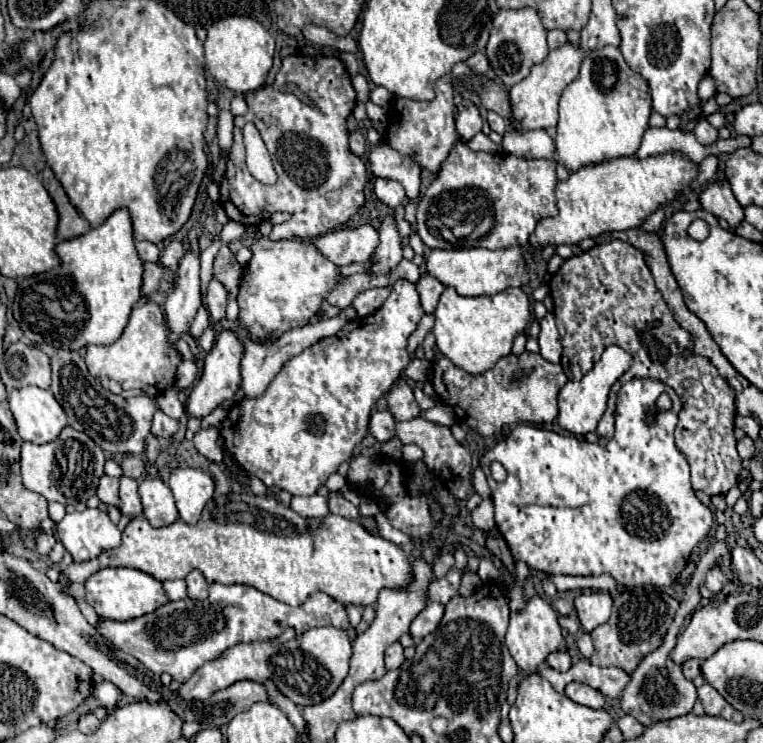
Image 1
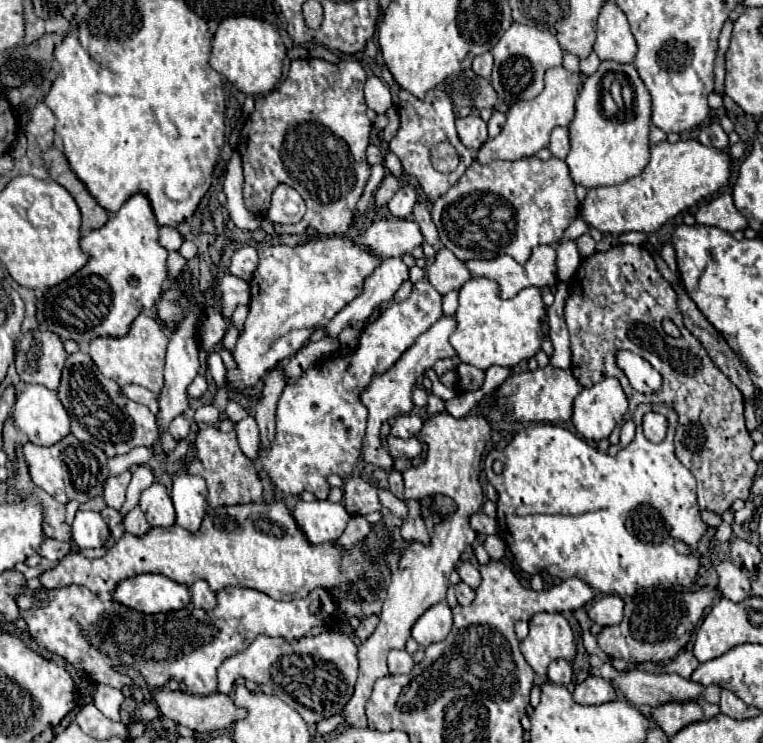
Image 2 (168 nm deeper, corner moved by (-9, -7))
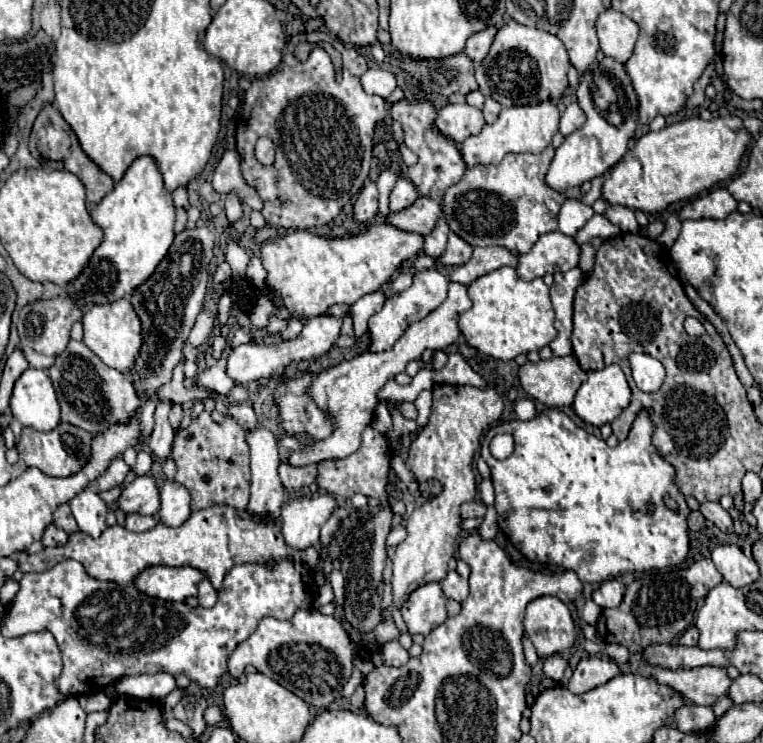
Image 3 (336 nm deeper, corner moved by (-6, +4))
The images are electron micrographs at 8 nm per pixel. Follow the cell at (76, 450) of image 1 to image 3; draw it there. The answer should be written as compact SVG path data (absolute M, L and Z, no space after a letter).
M60 423L56 429L52 429L48 433L40 433L30 427L24 427L22 435L20 435L20 457L26 463L26 467L36 467L50 477L70 477L70 475L78 473L90 461L92 439L94 439L94 435L86 433L80 427L74 427L70 423Z

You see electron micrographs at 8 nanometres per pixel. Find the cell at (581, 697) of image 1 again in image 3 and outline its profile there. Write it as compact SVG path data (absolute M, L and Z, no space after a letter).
M586 657L578 663L578 667L574 669L570 681L568 681L568 689L576 695L580 693L586 693L598 685L604 685L608 683L610 679L614 679L616 675L620 673L618 665L610 659L604 659L604 657Z

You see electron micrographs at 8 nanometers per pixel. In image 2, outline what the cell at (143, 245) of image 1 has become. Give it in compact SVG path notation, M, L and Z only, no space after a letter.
M163 226L163 228L159 230L159 240L161 240L161 244L163 244L169 252L179 250L181 244L183 244L181 232L179 232L177 228L173 228L173 226Z

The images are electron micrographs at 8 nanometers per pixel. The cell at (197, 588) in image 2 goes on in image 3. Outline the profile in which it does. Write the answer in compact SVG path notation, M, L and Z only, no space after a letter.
M208 579L200 581L200 585L198 585L198 603L202 607L214 607L216 605L216 589L212 587L212 583Z

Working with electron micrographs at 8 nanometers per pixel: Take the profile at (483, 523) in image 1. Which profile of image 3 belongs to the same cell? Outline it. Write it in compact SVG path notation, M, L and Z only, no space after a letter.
M470 501L470 503L464 503L460 507L460 511L462 511L462 519L468 519L468 517L484 517L486 505L482 501Z

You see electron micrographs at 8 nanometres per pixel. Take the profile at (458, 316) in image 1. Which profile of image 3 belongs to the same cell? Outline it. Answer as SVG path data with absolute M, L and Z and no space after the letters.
M502 267L472 281L468 285L468 297L472 301L472 307L458 317L458 329L462 337L466 339L466 343L484 355L490 355L500 361L510 361L510 359L516 359L520 353L540 351L544 345L548 345L556 337L554 309L550 303L548 285L542 279L524 281L516 277L516 271L512 267Z

